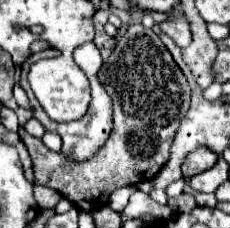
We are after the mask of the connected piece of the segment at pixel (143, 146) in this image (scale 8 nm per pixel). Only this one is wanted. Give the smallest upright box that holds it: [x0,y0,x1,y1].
[18,23,190,211]

